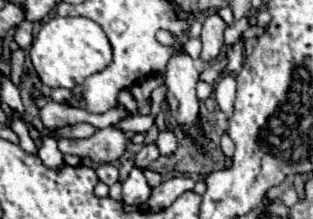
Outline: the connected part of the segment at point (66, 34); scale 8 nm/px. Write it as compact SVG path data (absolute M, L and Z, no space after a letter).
M51 17L47 19L31 45L33 67L47 87L67 87L73 89L81 85L89 75L105 69L111 63L111 45L103 29L87 17Z

